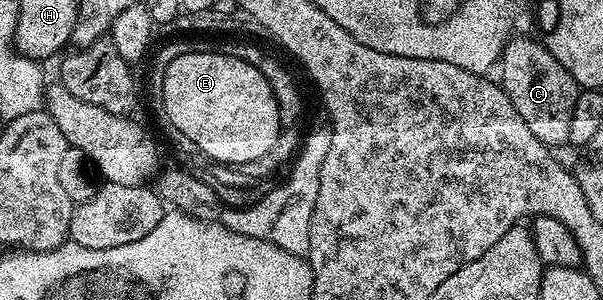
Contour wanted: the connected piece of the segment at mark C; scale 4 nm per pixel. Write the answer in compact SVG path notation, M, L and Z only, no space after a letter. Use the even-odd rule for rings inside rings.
M520 34L514 35L501 52L499 61L499 83L505 89L511 106L519 110L519 118L527 122L531 134L539 138L550 150L557 150L560 144L569 144L571 134L571 110L575 110L575 98L579 85L571 74L551 55L540 39L528 40Z

